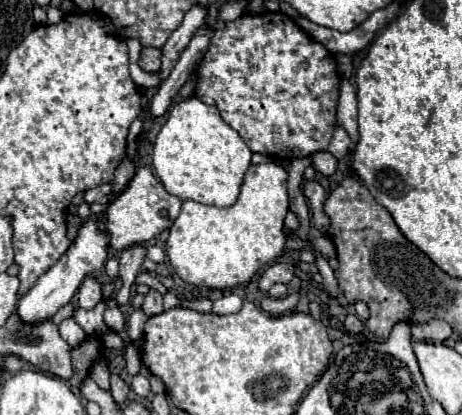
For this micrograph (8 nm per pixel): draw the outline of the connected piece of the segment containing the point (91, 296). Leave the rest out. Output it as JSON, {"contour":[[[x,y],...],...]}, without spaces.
{"contour":[[[88,276],[88,278],[82,282],[82,286],[80,286],[78,304],[80,304],[80,308],[84,308],[84,310],[92,310],[92,308],[100,302],[100,296],[102,296],[100,282]]]}

